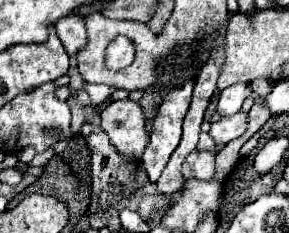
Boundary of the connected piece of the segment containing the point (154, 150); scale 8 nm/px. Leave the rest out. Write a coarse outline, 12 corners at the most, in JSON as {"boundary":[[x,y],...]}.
{"boundary":[[193,80],[169,90],[141,158],[159,180],[179,146]]}

